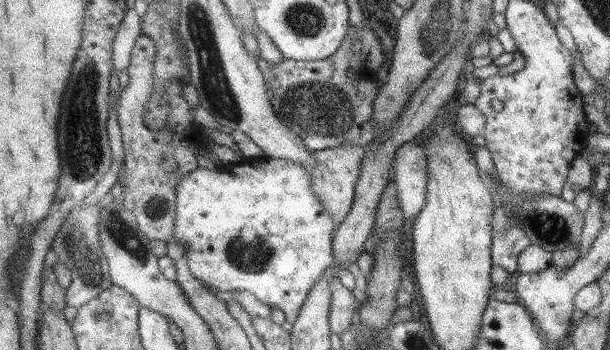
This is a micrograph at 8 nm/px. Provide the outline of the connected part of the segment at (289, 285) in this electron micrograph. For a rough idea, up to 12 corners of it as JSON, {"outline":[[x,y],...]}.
{"outline":[[290,160],[176,185],[190,273],[297,318],[335,221]]}

